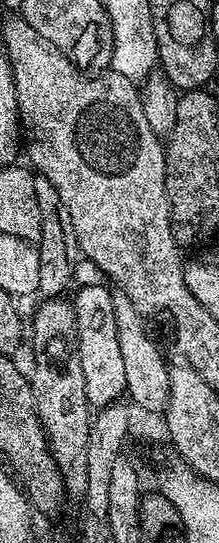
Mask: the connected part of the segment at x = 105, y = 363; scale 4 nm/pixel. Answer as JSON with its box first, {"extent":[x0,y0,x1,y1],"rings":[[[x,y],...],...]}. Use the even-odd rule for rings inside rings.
{"extent":[72,284,127,409],"rings":[[[104,284],[77,287],[72,300],[78,322],[78,354],[82,358],[82,378],[86,378],[86,398],[93,409],[117,403],[127,393],[126,369],[118,350],[118,326],[114,323],[112,292]]]}

